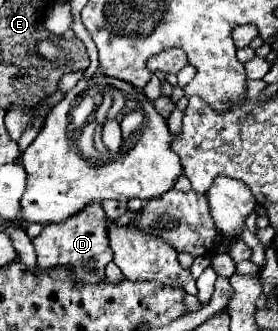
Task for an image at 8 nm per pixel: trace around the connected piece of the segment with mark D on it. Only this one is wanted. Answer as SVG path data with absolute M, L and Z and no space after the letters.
M92 202L92 206L86 206L80 210L80 214L74 214L58 224L48 224L42 228L42 232L32 240L38 256L40 268L52 268L52 266L70 266L76 272L76 278L82 282L102 282L104 266L112 260L112 250L108 246L106 238L106 216L98 202Z

